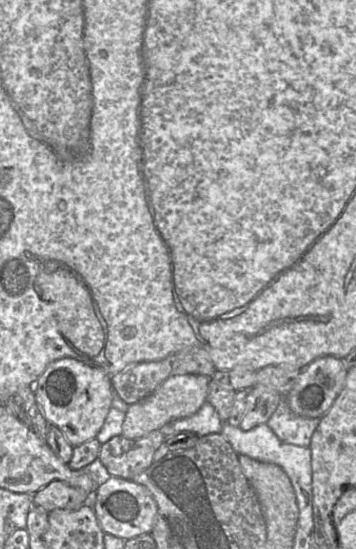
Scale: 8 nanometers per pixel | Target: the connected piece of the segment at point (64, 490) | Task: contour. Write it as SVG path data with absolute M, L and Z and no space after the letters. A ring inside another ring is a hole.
M61 480L52 481L33 494L33 508L47 513L56 509L75 510L88 502L89 495L85 491Z

